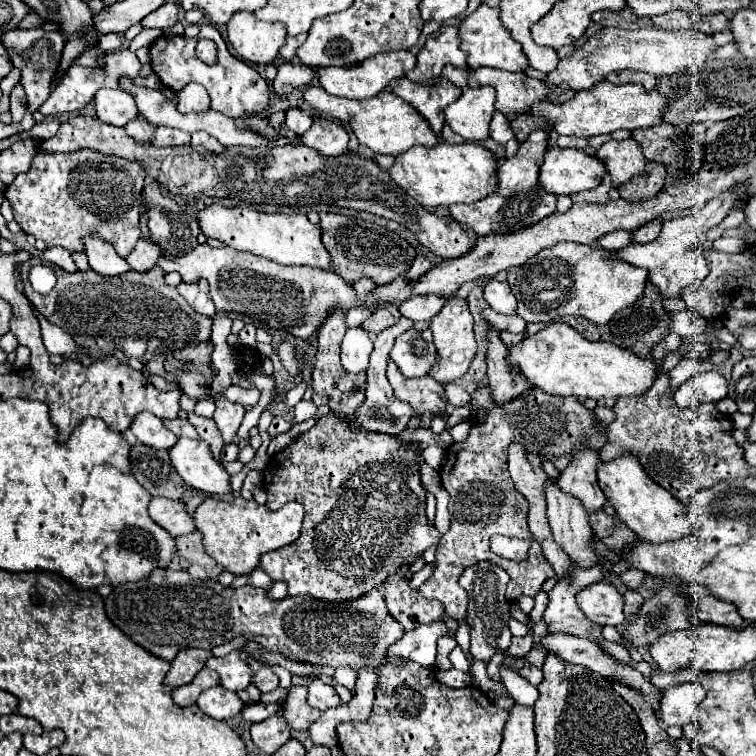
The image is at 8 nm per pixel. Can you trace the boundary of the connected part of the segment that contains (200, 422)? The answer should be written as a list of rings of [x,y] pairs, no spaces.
[[[188,412],[188,422],[196,428],[200,438],[212,446],[212,454],[216,454],[216,458],[220,458],[220,450],[224,446],[224,440],[222,440],[220,430],[216,428],[216,422],[212,418],[198,416],[196,412]]]

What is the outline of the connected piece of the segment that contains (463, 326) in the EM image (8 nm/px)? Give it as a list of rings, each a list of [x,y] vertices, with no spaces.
[[[448,298],[448,302],[442,306],[442,310],[432,316],[430,320],[430,330],[434,334],[434,344],[438,350],[438,362],[432,368],[430,376],[434,380],[438,380],[440,384],[448,384],[454,382],[456,378],[460,378],[462,374],[466,374],[466,370],[470,368],[470,362],[474,360],[476,354],[476,340],[474,340],[474,332],[472,332],[472,316],[468,312],[468,302],[462,298]]]

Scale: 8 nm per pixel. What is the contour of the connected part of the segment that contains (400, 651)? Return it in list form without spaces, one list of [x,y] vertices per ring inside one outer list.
[[[436,620],[430,624],[422,624],[410,632],[396,644],[388,648],[388,658],[396,662],[396,658],[406,658],[418,662],[422,666],[432,666],[436,656],[436,642],[442,636],[454,636],[446,622]]]

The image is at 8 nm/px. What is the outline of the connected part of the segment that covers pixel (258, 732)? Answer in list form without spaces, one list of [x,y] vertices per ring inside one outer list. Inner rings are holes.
[[[270,716],[250,726],[252,742],[266,754],[274,754],[282,744],[290,740],[290,728],[282,716]]]

